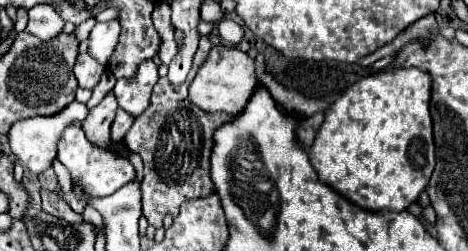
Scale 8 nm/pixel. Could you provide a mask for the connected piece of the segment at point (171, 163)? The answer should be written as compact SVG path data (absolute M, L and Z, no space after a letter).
M200 37L200 47L194 55L194 65L188 79L182 85L172 85L168 77L160 77L152 89L150 107L136 117L134 125L126 133L124 145L138 153L144 161L144 181L142 181L142 207L144 217L152 227L162 227L166 213L178 215L178 207L184 201L200 199L214 193L214 183L210 179L210 153L214 147L214 131L234 121L226 113L206 113L192 105L188 99L188 85L192 83L198 67L206 61L212 43L208 37Z

